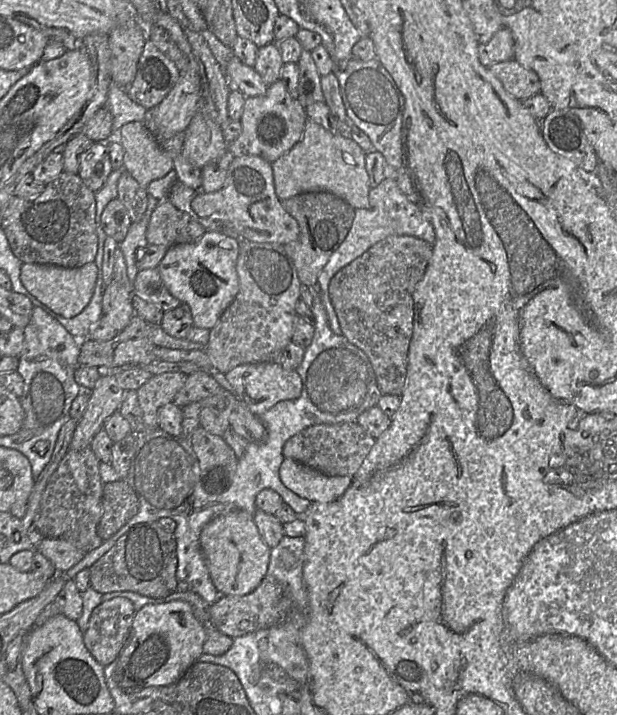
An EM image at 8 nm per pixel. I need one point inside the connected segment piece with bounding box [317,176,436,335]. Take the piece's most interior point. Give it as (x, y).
(390, 213)

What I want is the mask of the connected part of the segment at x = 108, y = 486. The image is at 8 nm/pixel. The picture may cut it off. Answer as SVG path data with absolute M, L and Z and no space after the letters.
M124 480L103 484L101 517L97 527L99 537L105 541L112 537L139 511L135 491Z

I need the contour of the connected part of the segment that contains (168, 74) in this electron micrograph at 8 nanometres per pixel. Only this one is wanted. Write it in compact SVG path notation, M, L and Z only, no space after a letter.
M148 40L138 62L135 79L126 93L136 103L152 110L171 92L179 76L177 64Z

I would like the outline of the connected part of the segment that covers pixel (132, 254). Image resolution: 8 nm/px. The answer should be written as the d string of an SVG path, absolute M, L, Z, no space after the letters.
M149 196L147 208L142 218L131 225L126 237L119 243L119 249L126 262L128 278L132 283L139 271L136 266L136 252L139 248L145 248L149 245L146 239L146 230L150 216L158 203L157 199Z

